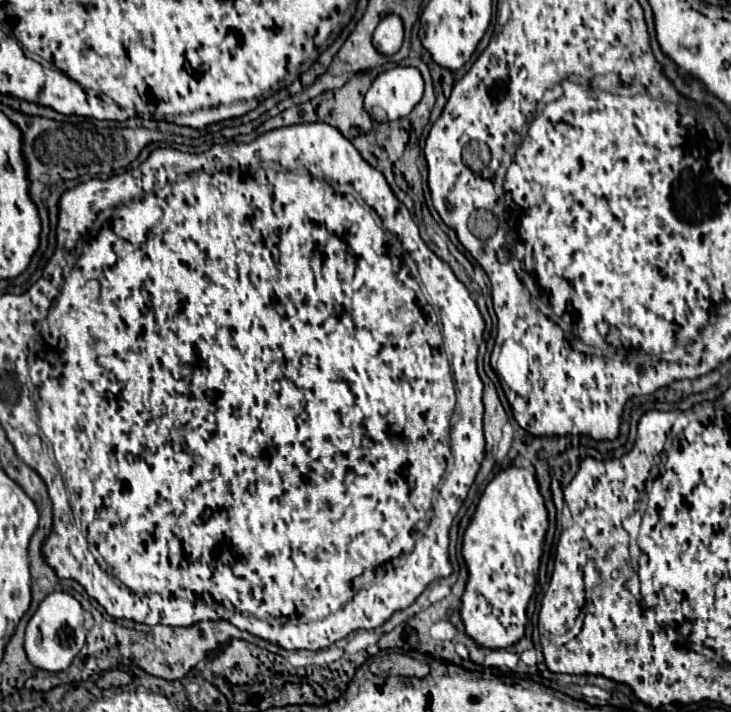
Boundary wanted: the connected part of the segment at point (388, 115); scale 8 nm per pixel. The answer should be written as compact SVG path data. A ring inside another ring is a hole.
M395 66L381 72L365 94L365 110L377 122L407 116L423 98L423 78L413 66Z

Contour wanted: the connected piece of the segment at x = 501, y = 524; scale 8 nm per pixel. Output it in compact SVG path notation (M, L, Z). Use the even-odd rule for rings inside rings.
M515 468L499 472L485 488L477 512L465 530L463 536L463 558L469 568L469 580L463 594L461 604L461 618L465 624L465 632L481 646L485 648L507 648L515 644L527 624L527 604L533 594L535 586L535 574L539 570L539 560L543 552L543 538L547 532L547 508L543 504L543 496L539 494L539 486L535 482L535 470L533 468Z

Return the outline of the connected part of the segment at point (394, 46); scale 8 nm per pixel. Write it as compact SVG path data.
M395 14L385 16L379 22L379 28L375 28L375 48L379 48L379 52L391 56L395 54L401 44L403 44L403 20Z

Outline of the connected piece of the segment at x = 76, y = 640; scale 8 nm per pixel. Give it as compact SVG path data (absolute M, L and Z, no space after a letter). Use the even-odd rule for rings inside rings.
M51 592L47 594L35 614L31 616L27 630L25 630L25 652L31 664L49 672L65 670L79 650L85 644L85 630L83 630L83 608L81 604L65 592Z

